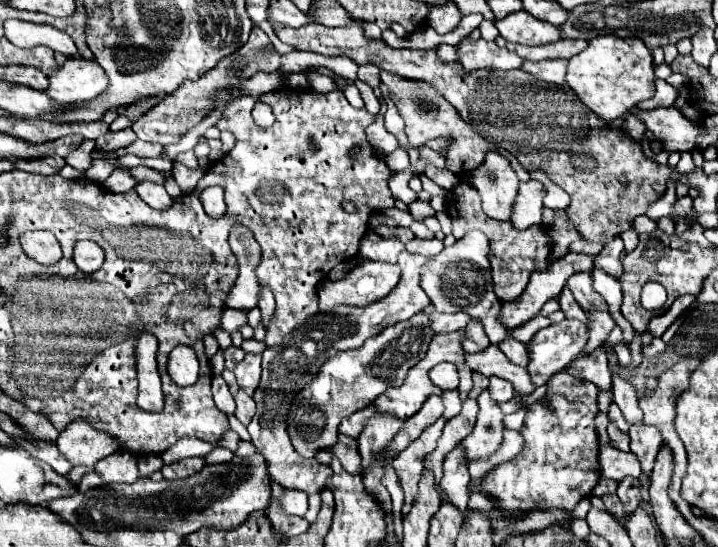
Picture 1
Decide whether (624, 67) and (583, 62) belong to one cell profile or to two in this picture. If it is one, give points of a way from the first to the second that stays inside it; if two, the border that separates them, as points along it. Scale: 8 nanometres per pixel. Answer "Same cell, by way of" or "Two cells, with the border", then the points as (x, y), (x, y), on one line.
Same cell, by way of (604, 63)

